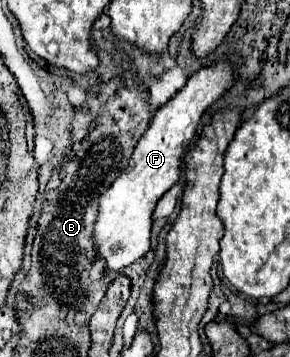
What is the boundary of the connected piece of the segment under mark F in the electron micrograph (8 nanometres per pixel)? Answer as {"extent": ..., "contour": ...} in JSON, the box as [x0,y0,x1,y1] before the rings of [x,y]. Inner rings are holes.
{"extent":[92,60,232,272],"contour":[[[226,60],[194,72],[184,84],[184,88],[176,92],[156,112],[150,128],[138,140],[128,166],[118,174],[110,188],[100,194],[98,220],[94,224],[92,240],[96,252],[94,258],[104,262],[104,272],[118,272],[138,262],[150,250],[150,216],[156,208],[156,202],[178,182],[182,172],[182,156],[186,154],[186,146],[196,136],[200,116],[208,106],[212,106],[220,96],[224,96],[232,82],[232,66]]]}

